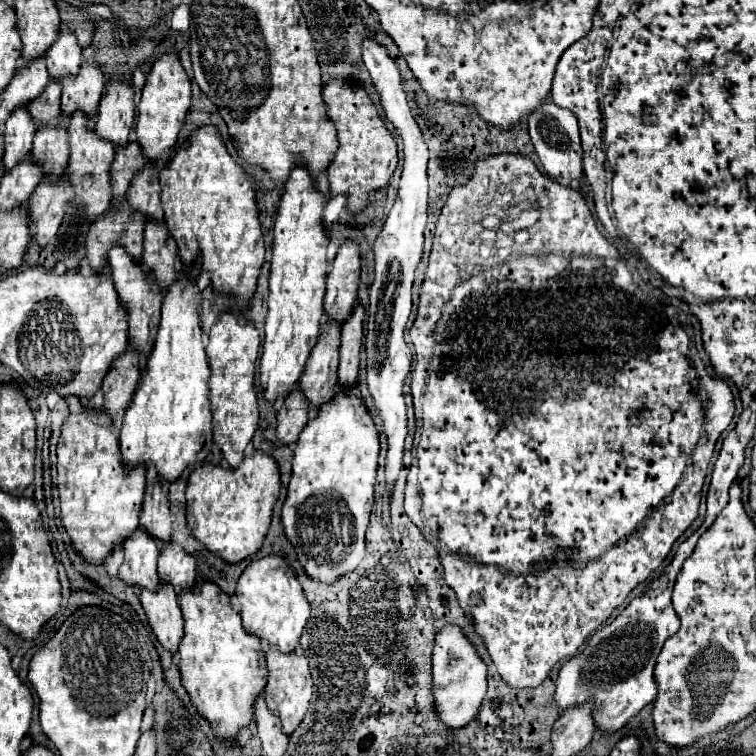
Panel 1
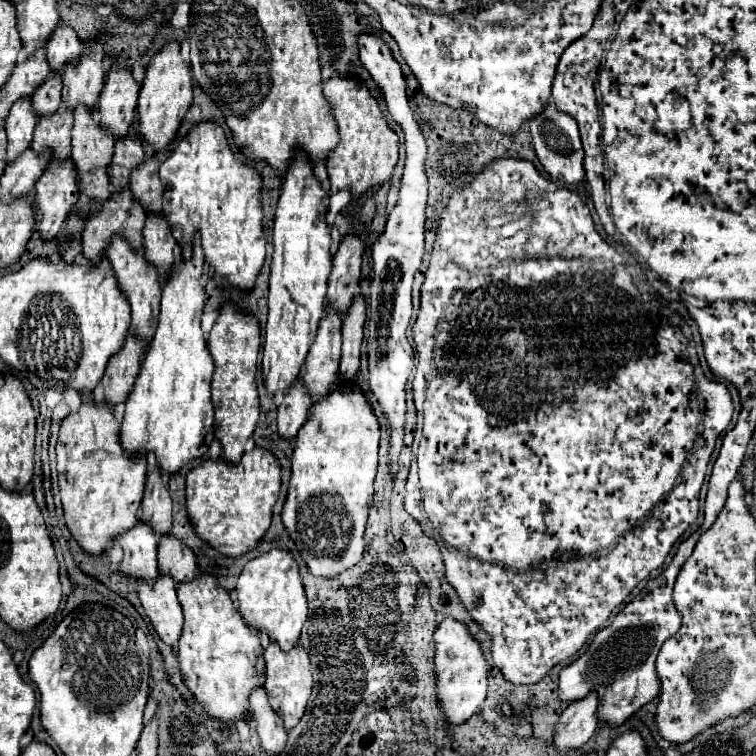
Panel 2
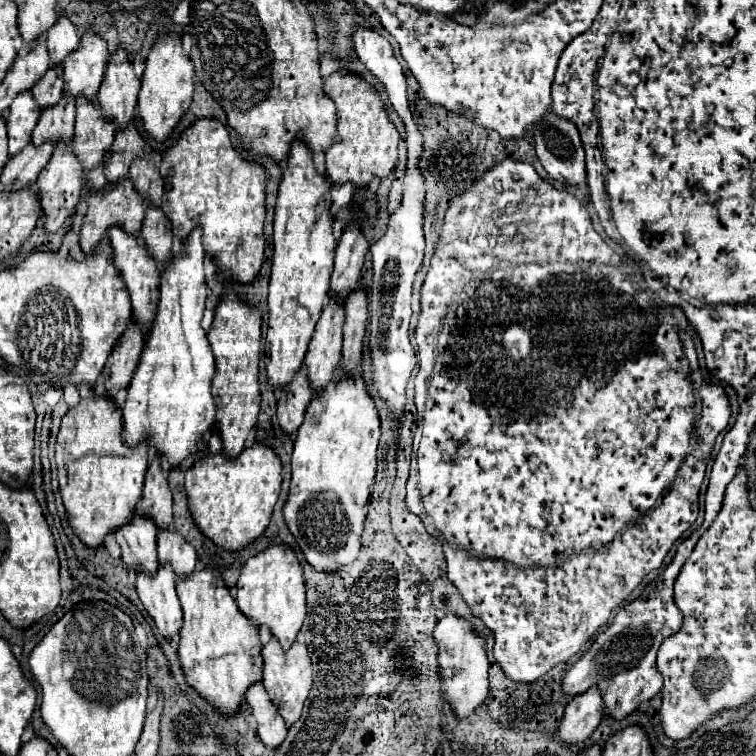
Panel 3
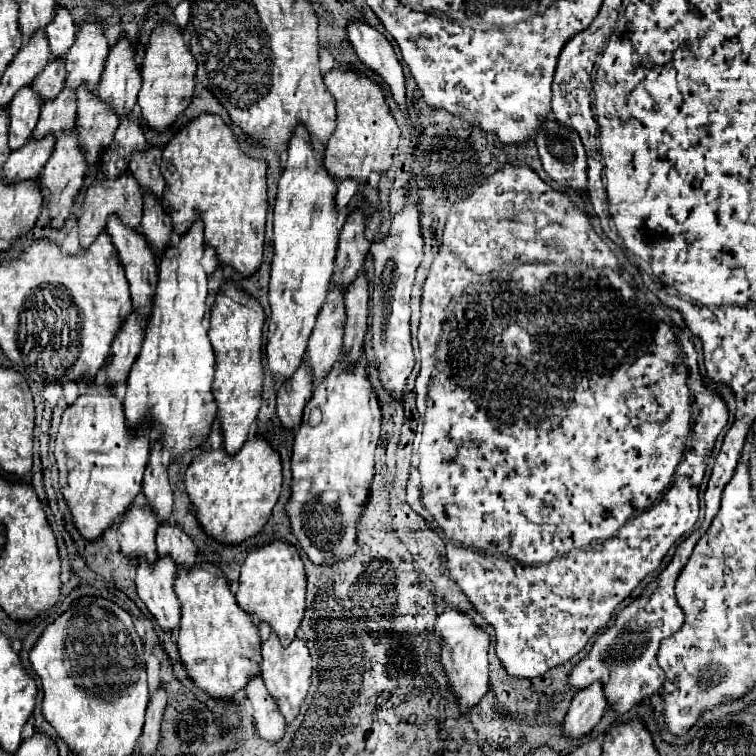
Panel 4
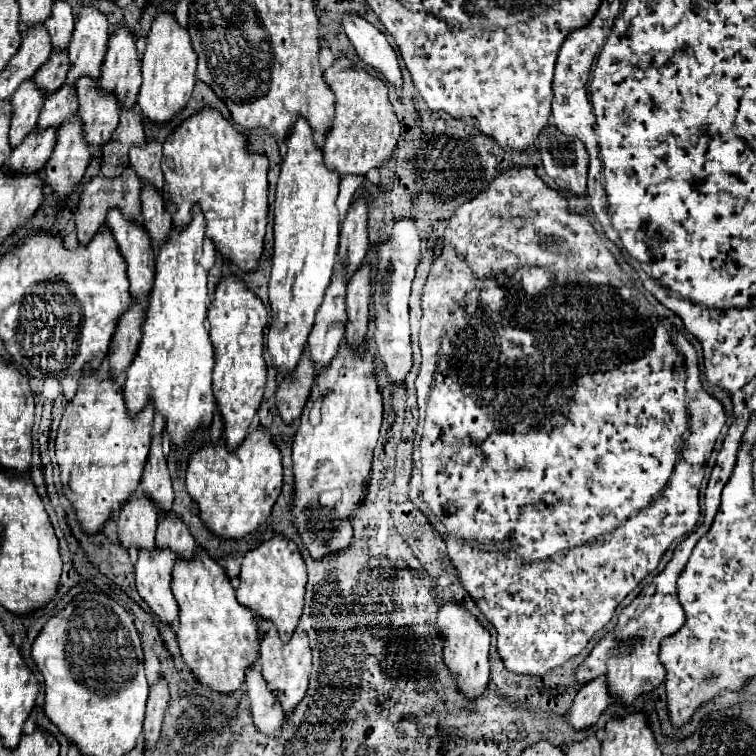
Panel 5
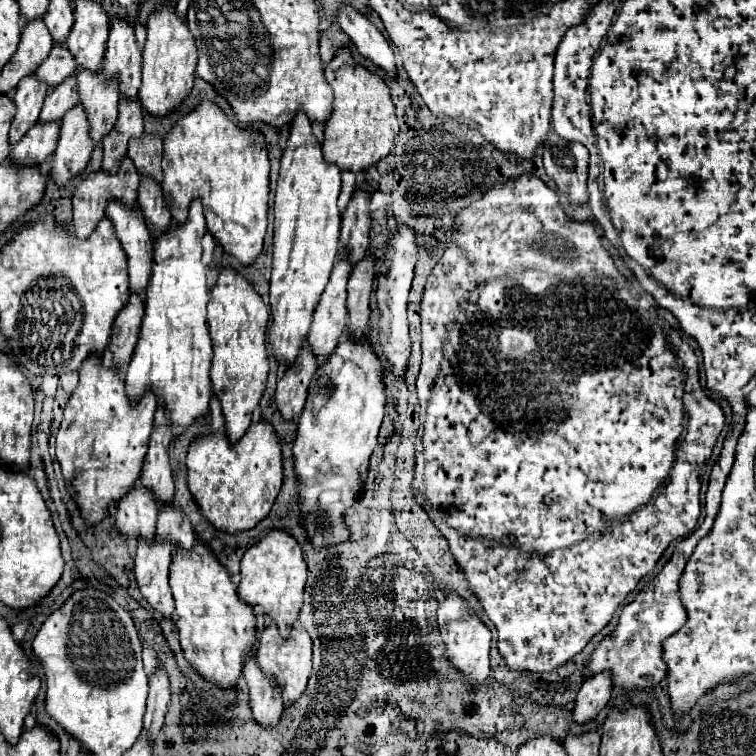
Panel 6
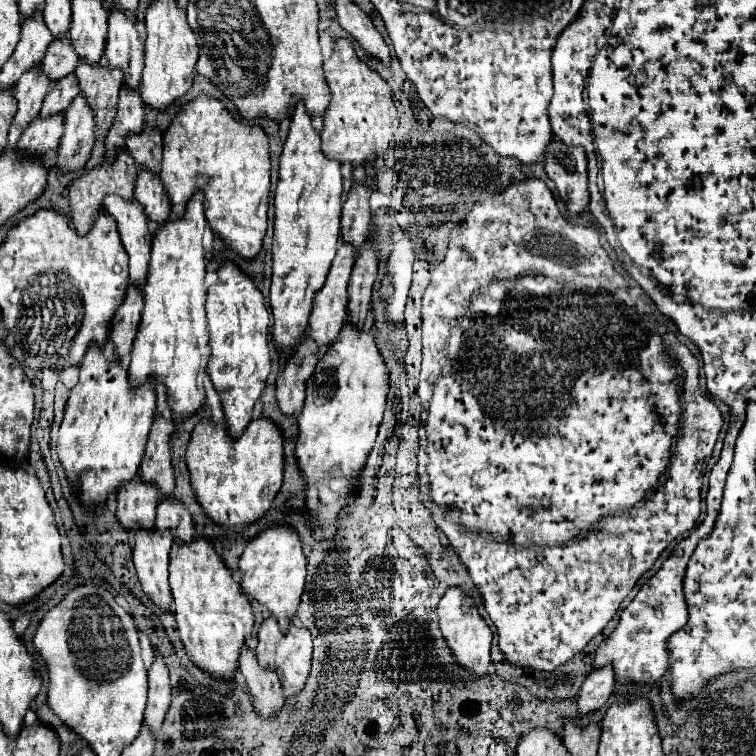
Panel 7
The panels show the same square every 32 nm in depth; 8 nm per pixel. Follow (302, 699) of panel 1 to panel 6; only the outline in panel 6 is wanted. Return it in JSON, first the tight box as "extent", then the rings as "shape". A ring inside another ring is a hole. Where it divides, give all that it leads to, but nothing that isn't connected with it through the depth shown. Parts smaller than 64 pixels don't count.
{"extent":[256,622,312,706],"shape":[[[274,622],[270,626],[264,626],[258,638],[258,648],[256,648],[256,660],[264,674],[274,676],[282,688],[282,698],[284,706],[290,706],[306,688],[310,670],[312,670],[312,640],[306,630],[296,630],[292,626],[290,638],[282,638],[278,632],[278,626]]]}

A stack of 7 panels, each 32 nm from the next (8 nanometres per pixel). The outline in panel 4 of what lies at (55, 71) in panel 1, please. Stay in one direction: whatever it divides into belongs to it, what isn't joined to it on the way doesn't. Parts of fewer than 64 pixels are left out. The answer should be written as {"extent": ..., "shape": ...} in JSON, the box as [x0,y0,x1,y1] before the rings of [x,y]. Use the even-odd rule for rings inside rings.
{"extent":[46,6,76,56],"shape":[[[56,6],[54,22],[50,22],[50,26],[46,26],[46,34],[48,34],[52,56],[64,56],[70,50],[70,46],[74,44],[76,26],[74,26],[74,20],[66,6]]]}

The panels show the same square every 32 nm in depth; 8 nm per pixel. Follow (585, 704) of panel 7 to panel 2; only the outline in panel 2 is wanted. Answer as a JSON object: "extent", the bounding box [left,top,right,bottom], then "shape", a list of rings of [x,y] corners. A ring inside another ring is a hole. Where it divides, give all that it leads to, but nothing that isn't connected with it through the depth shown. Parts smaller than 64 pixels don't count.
{"extent":[554,692,600,754],"shape":[[[590,692],[586,698],[580,698],[578,702],[568,704],[556,722],[554,732],[554,744],[560,752],[566,754],[574,748],[580,748],[592,738],[594,730],[598,728],[598,704],[600,698],[594,692]]]}

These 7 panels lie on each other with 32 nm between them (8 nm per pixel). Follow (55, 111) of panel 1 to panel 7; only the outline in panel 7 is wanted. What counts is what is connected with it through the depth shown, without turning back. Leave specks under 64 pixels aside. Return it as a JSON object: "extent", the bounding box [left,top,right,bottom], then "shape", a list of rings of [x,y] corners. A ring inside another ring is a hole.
{"extent":[42,34,78,80],"shape":[[[62,34],[62,38],[54,38],[46,50],[46,58],[42,60],[42,70],[50,80],[60,80],[66,74],[74,72],[78,62],[78,54],[74,54],[74,46],[70,46],[70,38]]]}

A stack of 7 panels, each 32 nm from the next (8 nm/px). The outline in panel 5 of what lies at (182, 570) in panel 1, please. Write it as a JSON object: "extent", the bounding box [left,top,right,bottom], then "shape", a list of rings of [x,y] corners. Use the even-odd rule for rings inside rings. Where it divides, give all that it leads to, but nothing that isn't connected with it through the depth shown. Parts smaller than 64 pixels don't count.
{"extent":[156,514,196,558],"shape":[[[160,514],[158,516],[158,530],[156,530],[156,546],[174,550],[180,558],[192,558],[196,542],[190,538],[190,530],[178,514]]]}

